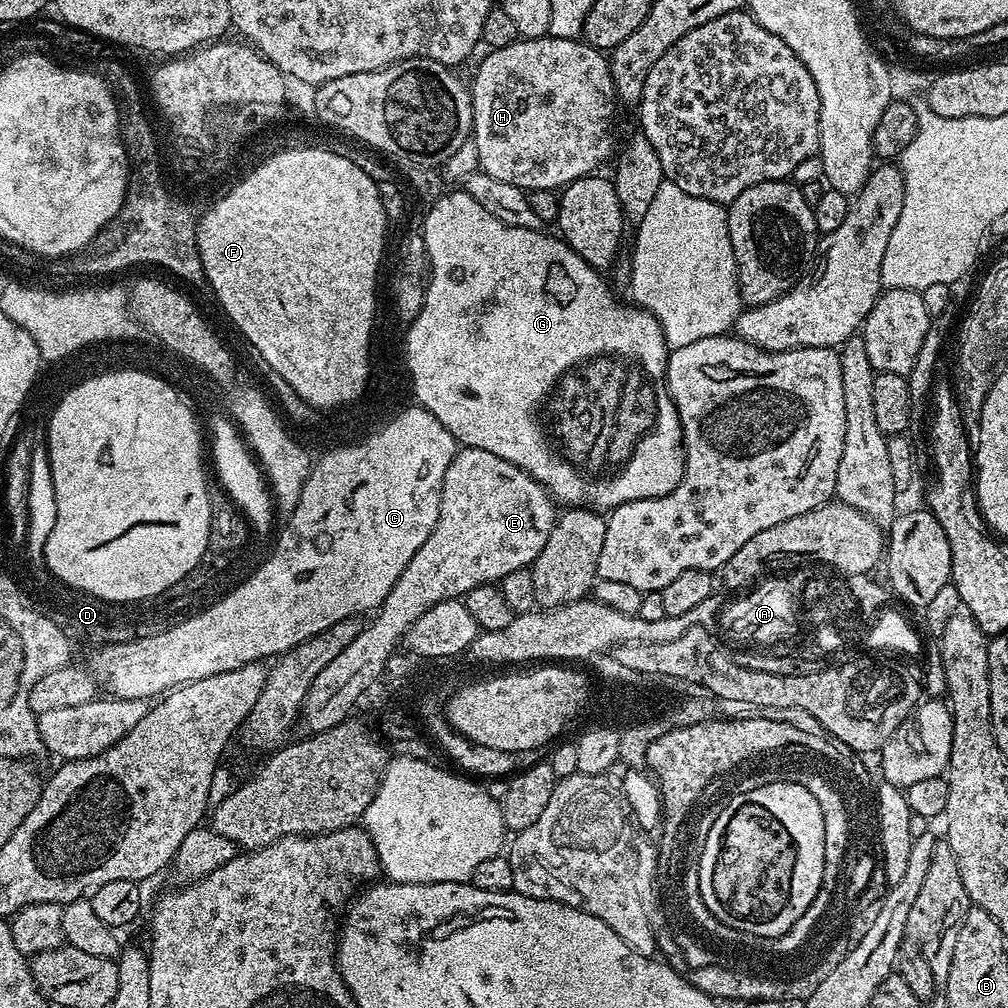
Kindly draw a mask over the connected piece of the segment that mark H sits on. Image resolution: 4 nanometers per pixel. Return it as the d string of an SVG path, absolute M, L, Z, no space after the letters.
M546 35L538 39L518 38L513 41L488 53L470 80L472 143L478 150L481 171L492 178L528 192L534 189L558 190L570 181L595 173L599 169L597 167L613 155L611 116L618 93L611 63L599 49L579 39Z

